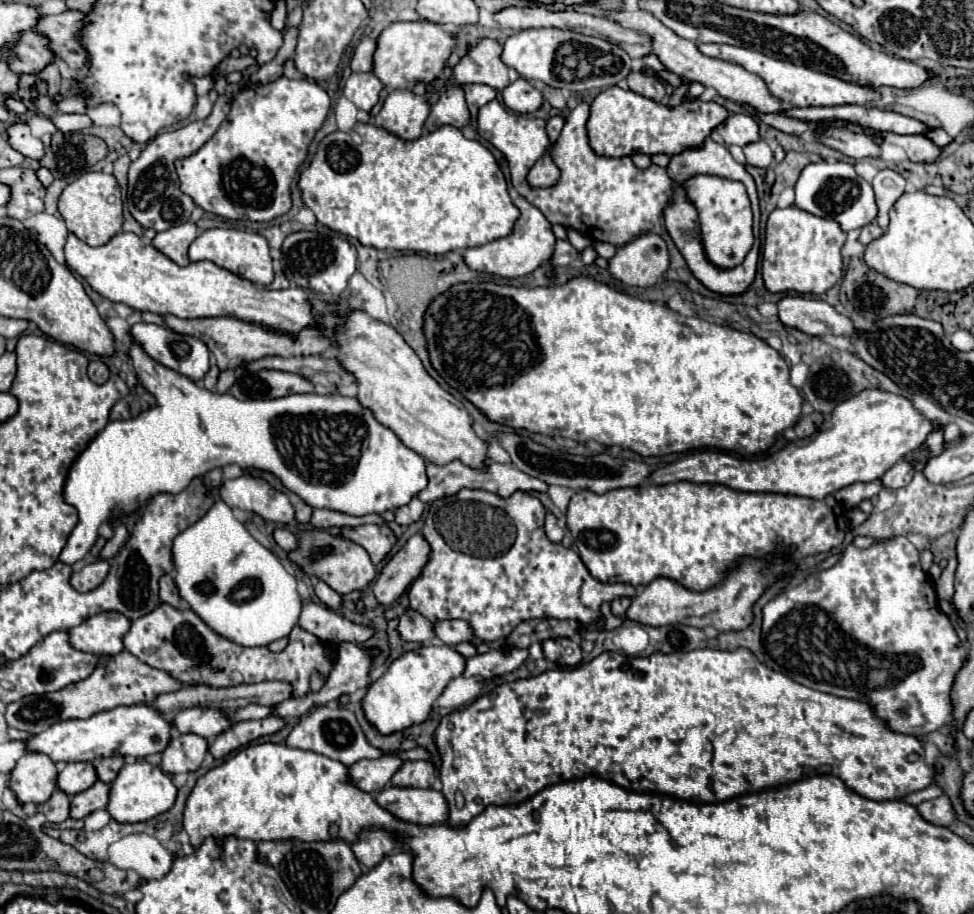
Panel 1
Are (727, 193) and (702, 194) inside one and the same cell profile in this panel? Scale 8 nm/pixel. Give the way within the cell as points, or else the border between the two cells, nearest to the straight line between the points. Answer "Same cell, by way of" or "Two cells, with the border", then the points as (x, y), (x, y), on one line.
Same cell, by way of (710, 188)

